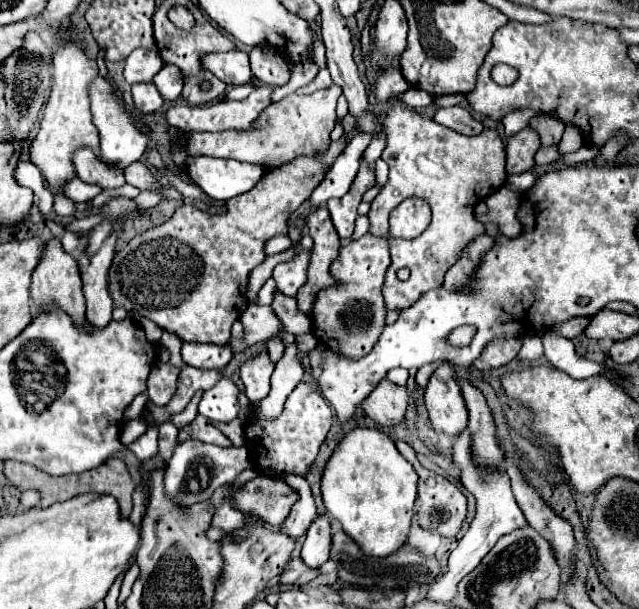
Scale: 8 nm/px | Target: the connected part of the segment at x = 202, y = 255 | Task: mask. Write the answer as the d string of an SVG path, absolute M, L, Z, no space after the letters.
M346 136L330 142L324 152L298 156L266 172L252 190L228 200L226 214L210 214L194 204L184 204L166 224L130 240L116 252L108 274L108 290L116 306L154 320L184 342L228 344L232 324L248 306L248 274L266 258L264 242L276 234L288 234L288 216L310 198L326 168L344 148Z

